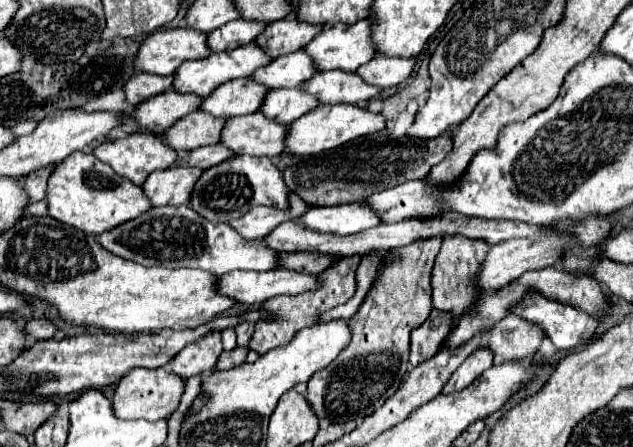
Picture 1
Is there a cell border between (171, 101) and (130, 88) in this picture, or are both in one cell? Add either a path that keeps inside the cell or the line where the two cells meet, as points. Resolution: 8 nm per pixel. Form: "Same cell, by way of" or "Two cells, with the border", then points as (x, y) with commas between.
Two cells, with the border (133, 108), (138, 107), (138, 104), (142, 104), (148, 98), (157, 97), (157, 95), (173, 89)

